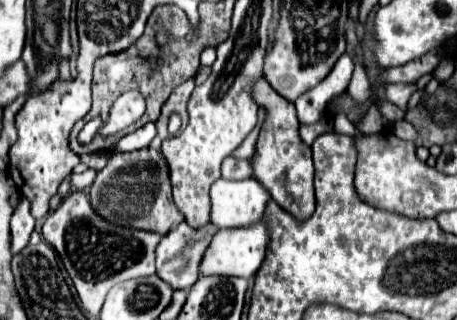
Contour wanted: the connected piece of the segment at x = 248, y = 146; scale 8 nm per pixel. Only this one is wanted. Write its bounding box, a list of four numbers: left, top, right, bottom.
[233,108,265,159]

